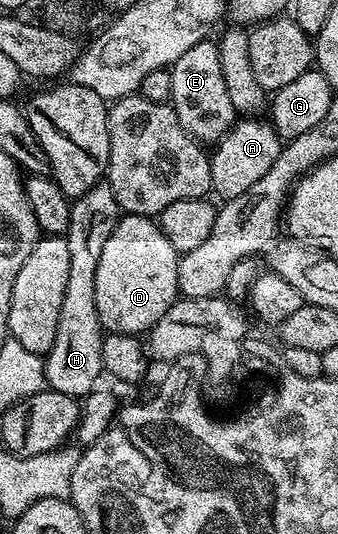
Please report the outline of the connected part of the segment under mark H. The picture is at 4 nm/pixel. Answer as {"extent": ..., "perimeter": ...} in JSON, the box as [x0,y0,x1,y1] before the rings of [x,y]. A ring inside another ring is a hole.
{"extent":[44,180,119,399],"perimeter":[[[105,180],[84,196],[70,202],[70,219],[64,235],[68,244],[68,284],[64,288],[64,301],[60,304],[60,324],[56,328],[56,340],[44,361],[49,389],[64,392],[76,399],[90,394],[99,385],[98,377],[103,377],[104,374],[104,331],[96,312],[96,267],[100,265],[104,244],[108,244],[108,236],[112,236],[119,217],[118,201],[110,183]]]}

